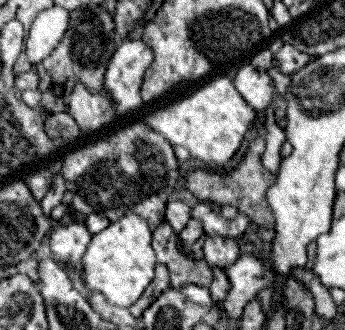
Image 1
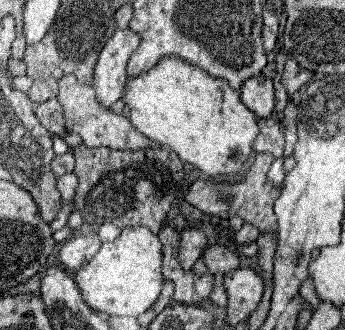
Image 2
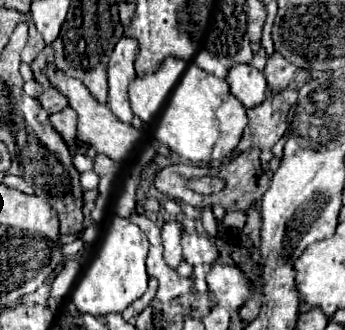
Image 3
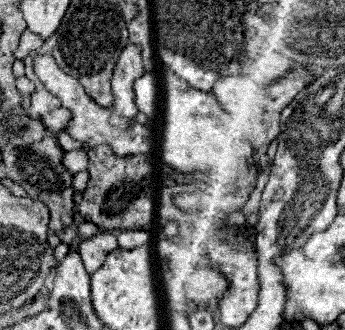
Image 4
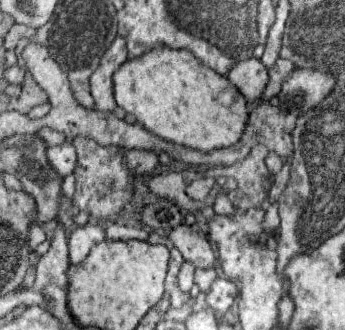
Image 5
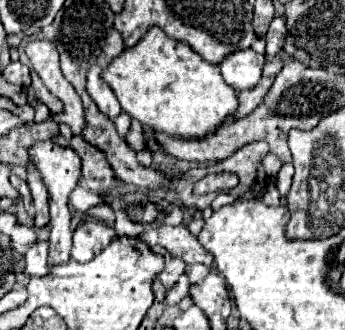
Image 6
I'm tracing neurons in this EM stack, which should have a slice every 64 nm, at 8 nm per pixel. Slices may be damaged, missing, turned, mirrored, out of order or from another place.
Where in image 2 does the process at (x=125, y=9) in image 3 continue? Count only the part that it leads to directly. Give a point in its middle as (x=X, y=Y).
(x=124, y=16)

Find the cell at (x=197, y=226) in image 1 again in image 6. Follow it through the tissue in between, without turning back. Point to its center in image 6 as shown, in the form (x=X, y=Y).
(x=175, y=296)

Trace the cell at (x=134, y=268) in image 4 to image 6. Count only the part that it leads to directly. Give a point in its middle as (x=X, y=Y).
(x=104, y=301)

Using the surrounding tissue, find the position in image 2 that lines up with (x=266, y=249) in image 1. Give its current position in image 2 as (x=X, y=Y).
(x=271, y=258)

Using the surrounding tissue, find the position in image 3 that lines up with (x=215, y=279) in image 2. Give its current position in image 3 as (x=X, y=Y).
(x=203, y=272)

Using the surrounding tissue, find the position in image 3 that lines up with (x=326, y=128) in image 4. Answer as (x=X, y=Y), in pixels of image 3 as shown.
(x=332, y=131)

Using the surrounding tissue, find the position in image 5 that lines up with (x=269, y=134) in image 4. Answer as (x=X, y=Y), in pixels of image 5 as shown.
(x=285, y=141)

